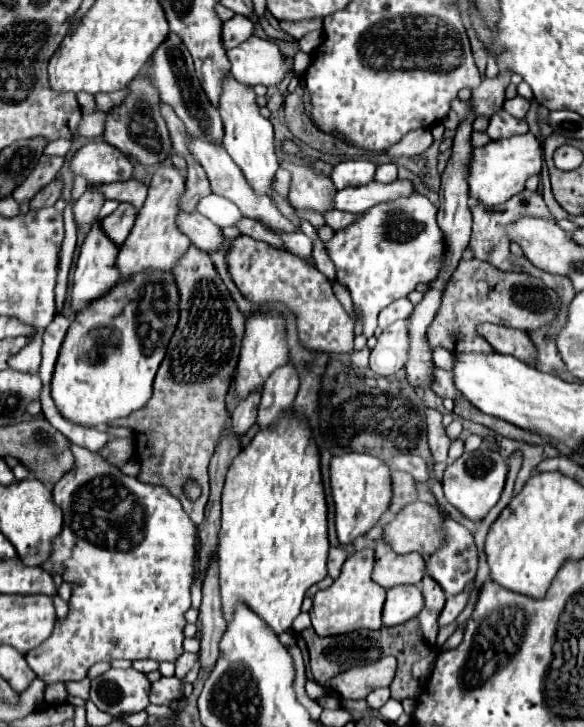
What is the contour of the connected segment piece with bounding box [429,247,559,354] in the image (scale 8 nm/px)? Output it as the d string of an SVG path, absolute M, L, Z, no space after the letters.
M467 247L463 252L453 278L445 288L445 300L429 326L429 346L443 346L451 354L461 352L493 352L489 342L481 338L475 328L481 322L495 322L519 330L535 330L551 320L555 320L559 310L559 296L547 290L539 278L517 272L501 272L491 264L473 258L472 250Z

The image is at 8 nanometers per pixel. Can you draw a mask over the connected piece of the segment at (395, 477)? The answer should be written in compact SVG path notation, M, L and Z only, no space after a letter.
M393 472L391 480L393 480L393 498L391 498L389 510L395 514L405 504L417 500L417 496L413 496L413 478L409 474L405 474L405 472Z

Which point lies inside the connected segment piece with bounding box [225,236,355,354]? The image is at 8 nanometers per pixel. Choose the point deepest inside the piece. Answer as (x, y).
(264, 274)

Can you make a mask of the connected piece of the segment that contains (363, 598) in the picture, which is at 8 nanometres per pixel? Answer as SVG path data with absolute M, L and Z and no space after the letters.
M365 548L365 550L349 556L349 560L343 564L341 576L327 590L321 590L315 594L313 608L309 614L311 614L313 630L319 636L345 634L345 632L359 630L359 628L377 630L383 626L381 610L383 610L383 602L385 602L385 588L381 588L379 584L375 584L371 580L373 564L375 564L373 548Z

